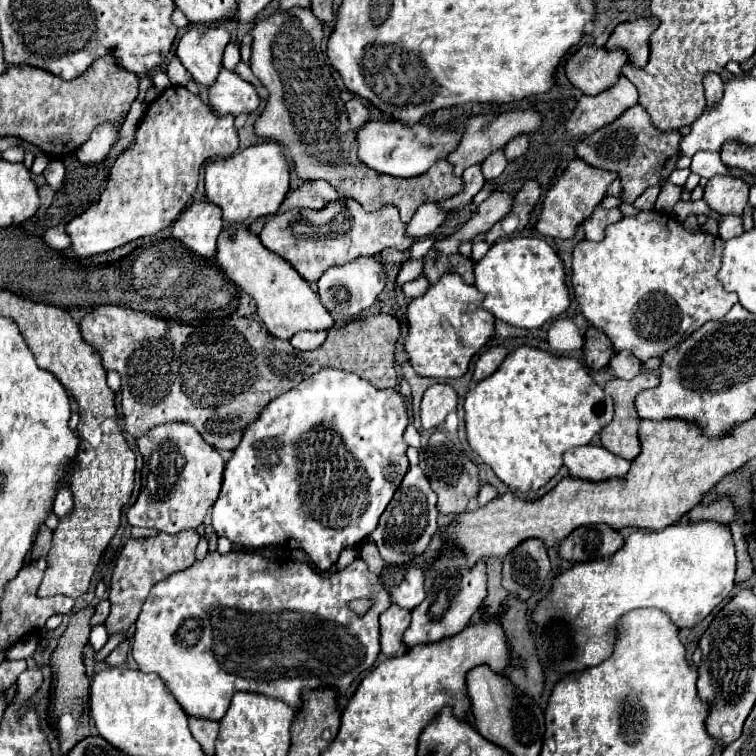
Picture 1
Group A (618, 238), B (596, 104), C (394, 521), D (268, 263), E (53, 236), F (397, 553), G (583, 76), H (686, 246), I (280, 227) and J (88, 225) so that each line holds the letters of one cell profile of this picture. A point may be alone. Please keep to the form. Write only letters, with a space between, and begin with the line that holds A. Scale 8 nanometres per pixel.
A H
B
C F
D
E
G
I
J

